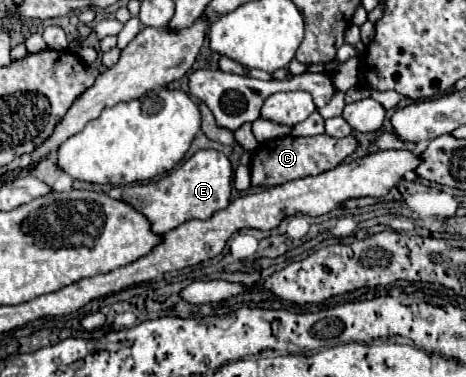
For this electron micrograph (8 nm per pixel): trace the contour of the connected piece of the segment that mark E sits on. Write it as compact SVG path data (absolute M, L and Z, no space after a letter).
M198 150L192 158L182 162L168 176L148 184L114 186L108 190L108 196L132 204L138 212L148 216L148 220L152 222L152 230L162 234L184 224L186 220L194 220L194 218L208 220L214 212L226 208L230 204L232 178L234 178L232 164L222 152Z

